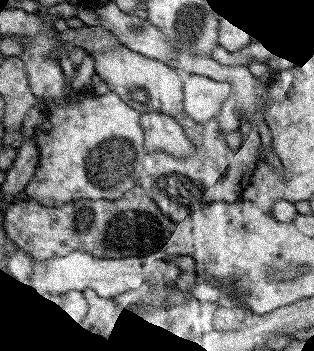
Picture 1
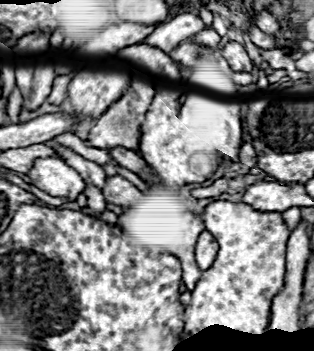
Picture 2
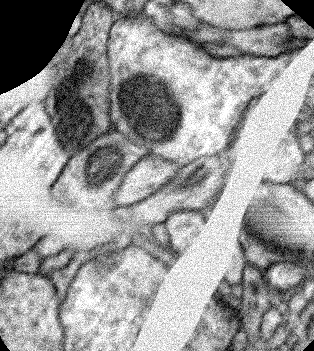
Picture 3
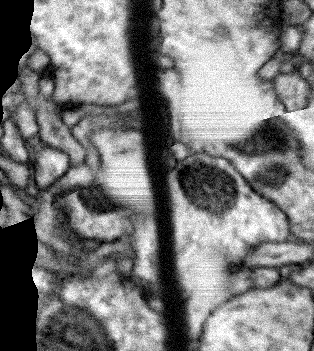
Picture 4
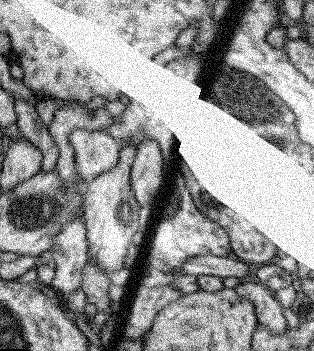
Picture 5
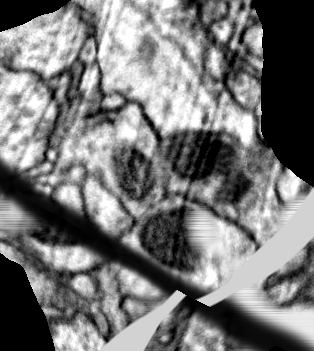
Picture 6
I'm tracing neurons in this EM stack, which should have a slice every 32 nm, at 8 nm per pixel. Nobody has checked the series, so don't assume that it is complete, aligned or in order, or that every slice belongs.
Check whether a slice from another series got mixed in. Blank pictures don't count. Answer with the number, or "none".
2

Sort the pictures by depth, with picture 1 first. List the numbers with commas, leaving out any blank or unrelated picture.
1, 5, 4, 6, 3

